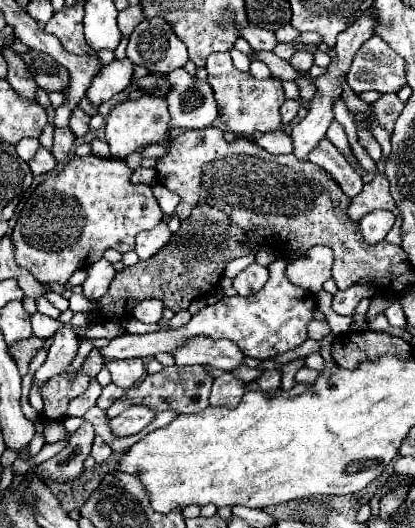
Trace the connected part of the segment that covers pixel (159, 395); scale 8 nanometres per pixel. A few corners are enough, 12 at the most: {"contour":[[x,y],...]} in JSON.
{"contour":[[205,366],[163,368],[113,402],[107,418],[135,404],[193,414],[209,406]]}

